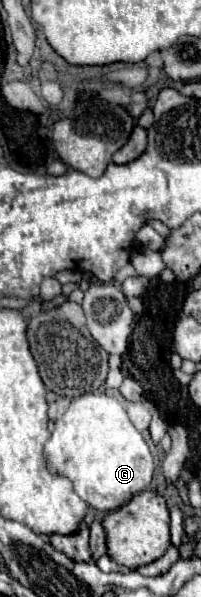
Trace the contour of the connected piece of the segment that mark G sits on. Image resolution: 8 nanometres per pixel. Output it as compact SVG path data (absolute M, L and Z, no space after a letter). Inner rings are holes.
M82 394L74 398L44 448L48 466L70 478L86 504L110 512L122 508L132 496L146 490L154 476L154 458L142 434L130 422L124 406L108 394Z

